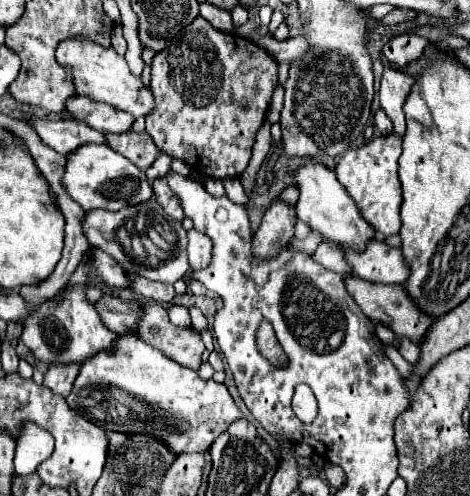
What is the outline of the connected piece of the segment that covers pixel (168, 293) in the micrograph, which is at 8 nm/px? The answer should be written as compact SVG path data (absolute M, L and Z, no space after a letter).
M132 276L132 290L142 294L144 298L148 300L154 300L154 302L162 302L162 304L170 304L176 296L172 284L162 284L162 282L152 282L148 278L142 278L142 276Z

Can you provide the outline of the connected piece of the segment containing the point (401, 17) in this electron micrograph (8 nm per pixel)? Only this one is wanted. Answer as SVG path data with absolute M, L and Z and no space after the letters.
M396 8L394 12L390 12L388 16L382 18L382 24L400 24L400 22L404 22L404 20L408 20L408 18L416 18L416 12Z

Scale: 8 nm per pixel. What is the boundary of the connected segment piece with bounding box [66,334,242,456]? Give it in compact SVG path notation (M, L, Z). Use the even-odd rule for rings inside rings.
M126 334L126 336L118 338L116 352L100 352L100 354L92 356L88 362L84 362L84 366L80 368L80 374L78 374L78 378L74 382L74 388L72 388L70 396L66 398L66 402L74 412L78 412L88 422L100 426L102 430L152 436L156 440L162 440L166 444L166 448L170 452L174 452L176 456L182 454L182 452L204 454L212 446L212 442L222 432L228 430L228 426L234 420L242 418L242 412L234 404L234 400L228 394L224 384L216 384L212 378L202 380L198 376L198 370L180 366L178 362L164 356L160 350L148 346L140 338L136 338L136 336L132 338L132 334ZM152 408L156 408L156 410L160 408L160 410L168 412L168 418L154 416Z

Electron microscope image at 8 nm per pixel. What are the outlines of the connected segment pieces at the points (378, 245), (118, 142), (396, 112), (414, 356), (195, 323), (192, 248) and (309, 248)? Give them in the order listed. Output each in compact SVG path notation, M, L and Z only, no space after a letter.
M372 240L364 252L344 250L346 262L354 274L368 282L380 284L404 284L410 276L410 268L402 256L402 250L388 248L384 242Z
M130 130L124 134L106 134L106 138L108 138L108 146L112 150L126 156L140 170L146 170L160 154L160 150L156 148L156 144L152 142L152 138L146 132L138 134L138 132Z
M384 68L384 76L380 82L380 108L386 112L386 116L392 120L394 124L394 132L396 134L404 134L406 130L406 122L404 122L404 100L410 94L414 78L412 76L400 76L398 70L394 68Z
M400 340L400 354L404 356L404 360L408 360L410 364L418 364L420 360L420 348L416 344L412 344L410 340Z
M192 306L192 308L190 308L190 316L192 316L192 328L194 328L196 332L204 332L204 330L208 328L204 314L202 314L196 306Z
M195 229L188 232L188 258L192 270L204 268L212 260L212 240L204 232Z
M312 230L312 232L303 240L294 237L289 243L288 248L305 252L306 254L313 254L322 240L322 234L317 230Z

